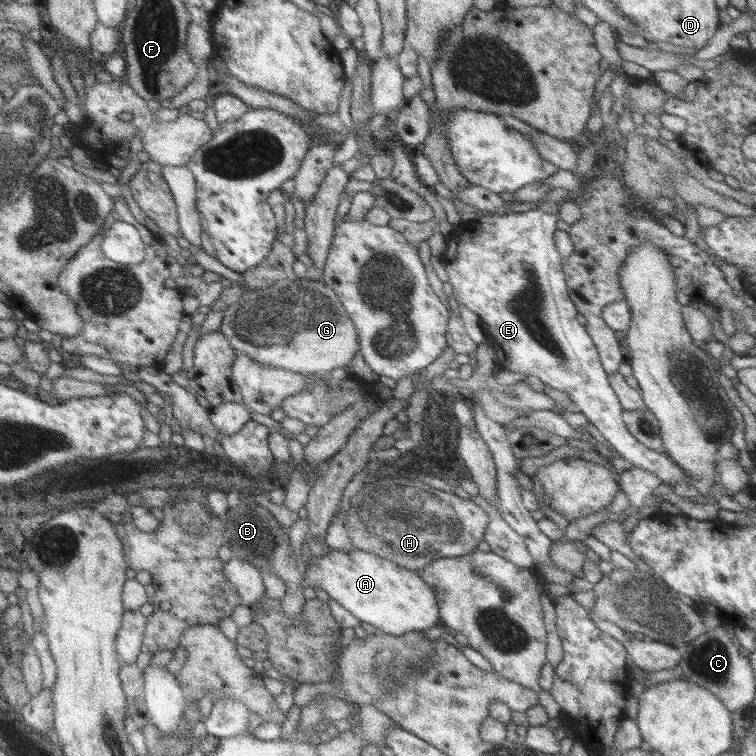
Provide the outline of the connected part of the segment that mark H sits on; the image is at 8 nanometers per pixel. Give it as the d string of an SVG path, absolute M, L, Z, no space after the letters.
M389 476L381 477L377 482L369 480L351 497L343 524L352 548L390 560L414 573L425 568L432 560L461 556L475 549L483 539L489 515L461 493L444 492L419 480L407 478Z

